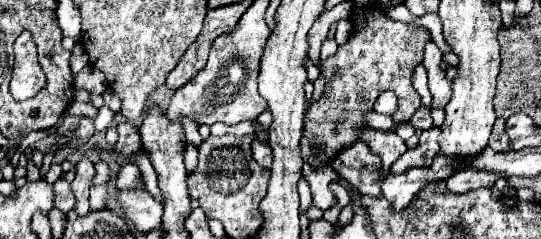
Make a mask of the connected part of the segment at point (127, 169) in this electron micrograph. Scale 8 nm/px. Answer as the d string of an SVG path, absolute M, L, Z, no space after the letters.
M126 163L122 165L120 173L116 175L116 187L118 189L134 189L142 181L140 169L136 163Z

